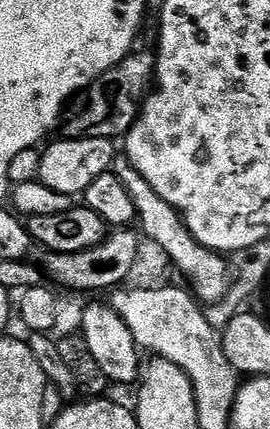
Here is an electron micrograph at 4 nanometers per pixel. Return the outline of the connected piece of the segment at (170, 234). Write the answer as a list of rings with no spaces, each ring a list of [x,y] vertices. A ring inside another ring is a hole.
[[[126,159],[116,160],[113,172],[119,176],[121,183],[125,183],[129,195],[133,195],[133,203],[137,214],[137,225],[144,238],[151,238],[161,245],[167,252],[170,264],[176,269],[179,268],[185,276],[191,280],[190,288],[194,296],[198,298],[204,306],[214,305],[226,295],[227,290],[233,282],[233,273],[229,268],[228,262],[212,249],[206,249],[204,245],[199,245],[193,239],[193,235],[183,223],[183,217],[153,187],[149,187],[145,175],[137,171],[131,162]],[[143,228],[143,229],[142,229]],[[225,261],[225,262],[223,262]]]

